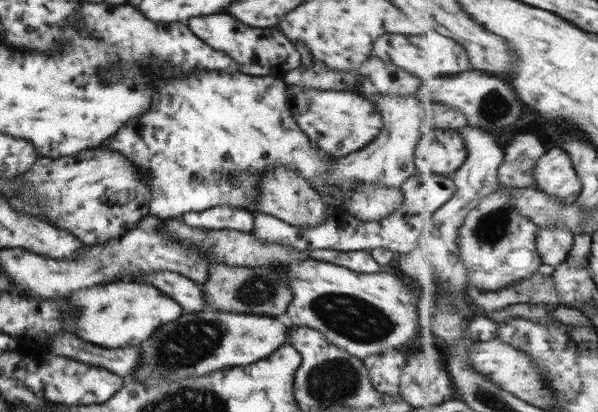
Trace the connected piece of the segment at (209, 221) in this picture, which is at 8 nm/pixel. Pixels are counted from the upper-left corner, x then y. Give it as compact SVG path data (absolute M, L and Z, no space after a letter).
M213 207L200 212L182 213L177 219L185 225L196 228L215 230L227 228L249 232L252 229L254 216L254 213L247 210Z

